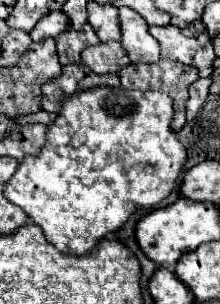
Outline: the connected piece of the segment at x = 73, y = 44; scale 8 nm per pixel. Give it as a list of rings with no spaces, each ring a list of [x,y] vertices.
[[[85,25],[83,31],[69,29],[61,37],[57,37],[57,53],[59,53],[61,65],[63,67],[71,65],[71,63],[83,65],[81,63],[81,51],[85,47],[91,47],[97,43],[99,43],[99,37],[95,37],[95,31],[91,29],[91,25]]]

